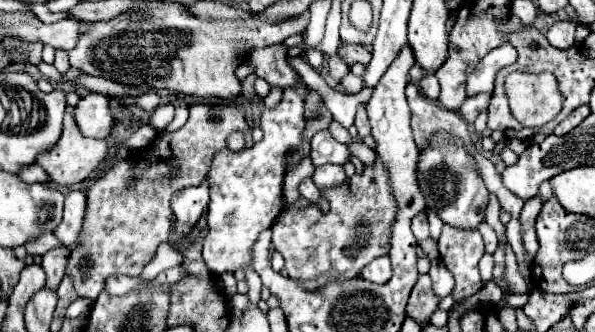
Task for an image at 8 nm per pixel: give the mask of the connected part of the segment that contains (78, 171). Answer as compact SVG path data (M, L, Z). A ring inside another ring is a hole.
M67 110L65 120L63 120L61 140L57 140L57 144L53 148L49 148L49 152L41 152L41 156L37 156L37 166L41 166L49 176L49 182L45 182L45 186L53 186L53 184L55 186L71 186L71 184L87 180L87 176L97 168L97 164L105 156L107 156L107 142L81 136L73 122L71 112Z

